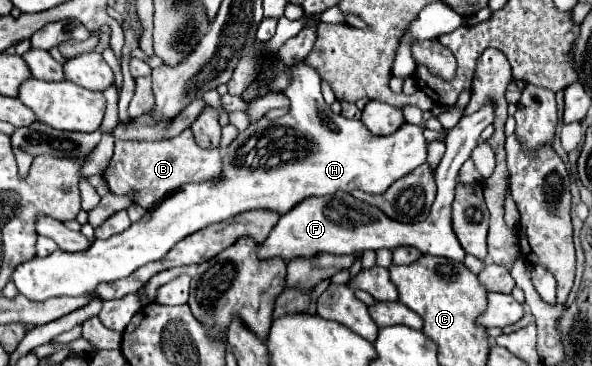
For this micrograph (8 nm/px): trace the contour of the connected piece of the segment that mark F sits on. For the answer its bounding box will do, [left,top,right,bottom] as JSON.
[258,103,494,263]

